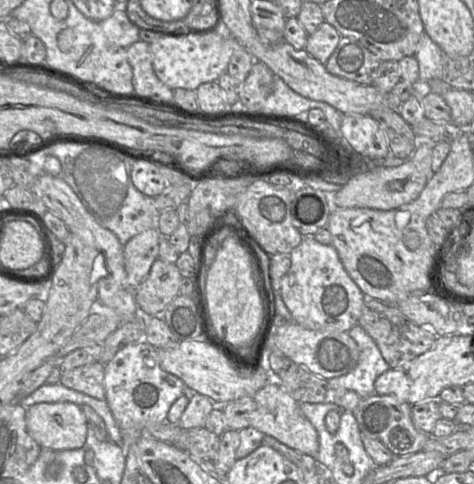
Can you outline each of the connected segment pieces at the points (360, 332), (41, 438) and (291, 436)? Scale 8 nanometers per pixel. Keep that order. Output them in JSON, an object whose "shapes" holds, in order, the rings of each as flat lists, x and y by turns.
{"shapes":[[[354,325,347,333,358,346,358,362,347,374,328,379,328,385,333,389,352,390,362,398,366,398,375,393,374,382,377,377,390,367,375,341,360,325]],[[71,402,38,403,26,408,26,428,41,448,54,451,81,448,87,437,85,415]],[[271,379,254,394,216,408,221,409,227,429,239,431,252,427,300,453,312,457,316,457,318,453,319,441,316,429,300,411,299,403,274,379]]]}

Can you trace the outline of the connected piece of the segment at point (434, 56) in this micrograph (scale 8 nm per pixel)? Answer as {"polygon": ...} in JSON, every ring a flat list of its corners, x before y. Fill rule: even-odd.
{"polygon":[[427,33,422,34,414,56,419,64,419,82,442,79,443,51]]}

